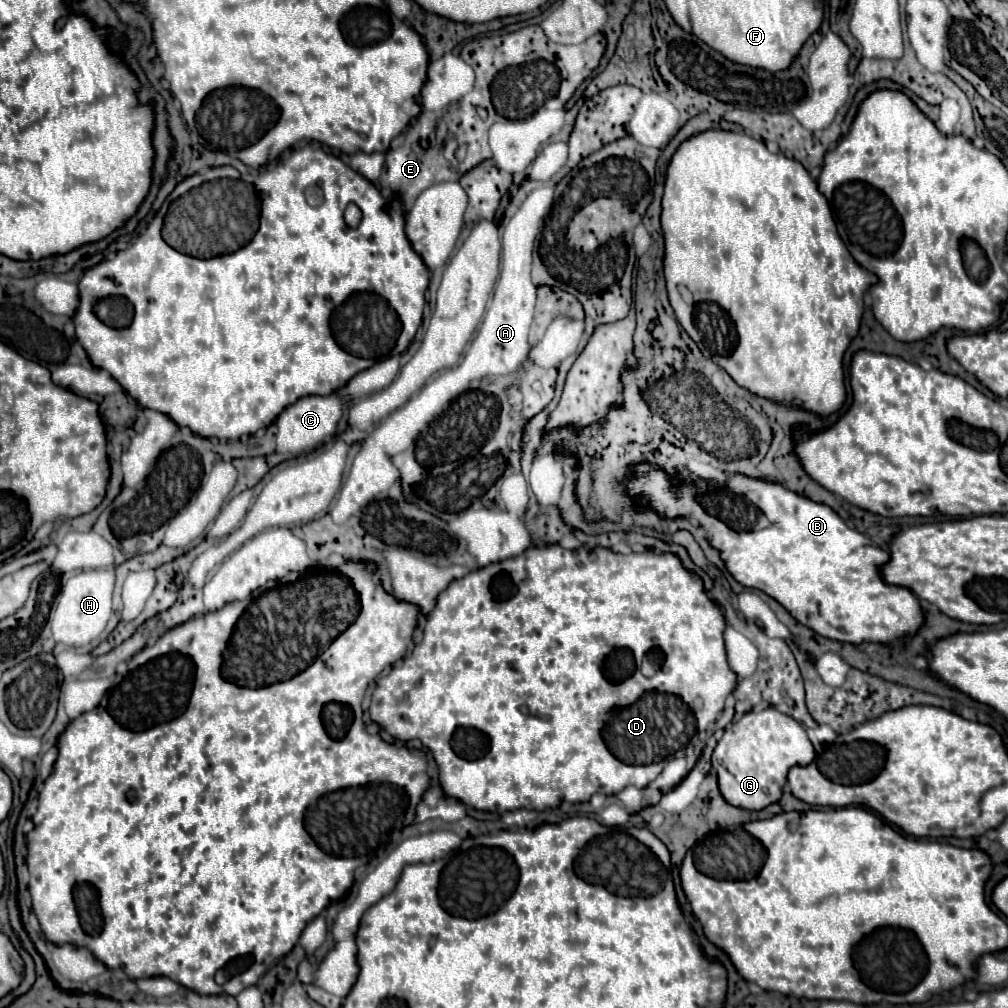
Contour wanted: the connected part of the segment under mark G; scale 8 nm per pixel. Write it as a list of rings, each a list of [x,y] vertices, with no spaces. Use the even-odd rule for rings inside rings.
[[[756,709],[756,711],[748,711],[740,721],[730,723],[726,727],[724,737],[718,741],[712,753],[712,767],[718,773],[720,793],[730,805],[750,809],[750,811],[760,811],[766,805],[776,803],[780,799],[788,769],[794,765],[808,765],[812,759],[814,759],[814,747],[806,735],[806,729],[798,721],[774,709]]]

